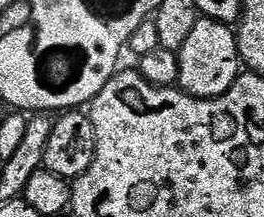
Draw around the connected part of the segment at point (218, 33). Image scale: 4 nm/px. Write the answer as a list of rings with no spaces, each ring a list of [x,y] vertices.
[[[199,17],[188,40],[177,51],[180,72],[178,86],[193,98],[219,98],[228,93],[243,73],[244,63],[238,51],[238,35],[227,23]]]

